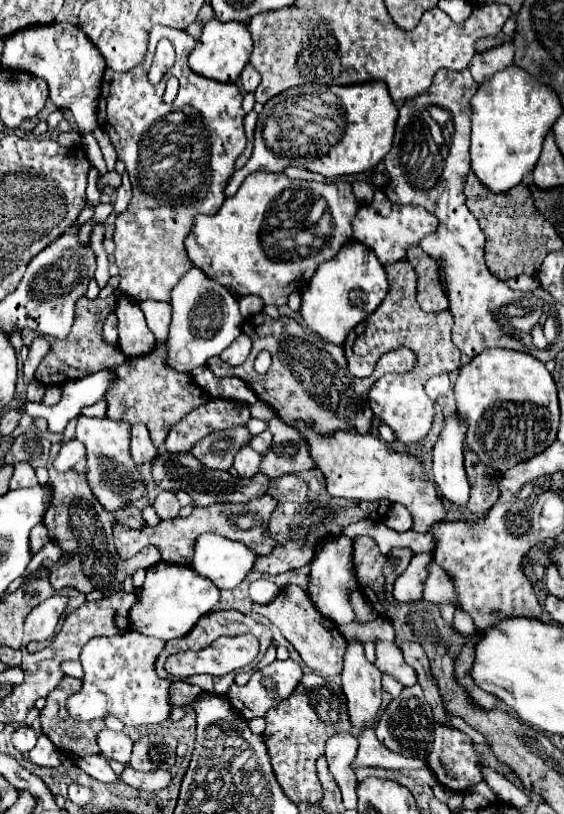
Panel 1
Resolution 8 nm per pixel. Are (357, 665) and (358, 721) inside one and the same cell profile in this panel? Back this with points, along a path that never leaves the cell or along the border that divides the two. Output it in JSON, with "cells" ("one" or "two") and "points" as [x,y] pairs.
{"cells":"one","points":[[352,680]]}

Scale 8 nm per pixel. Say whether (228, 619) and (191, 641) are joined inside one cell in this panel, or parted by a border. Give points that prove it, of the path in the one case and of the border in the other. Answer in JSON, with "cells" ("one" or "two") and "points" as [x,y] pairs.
{"cells":"one","points":[[213,620],[209,639]]}

